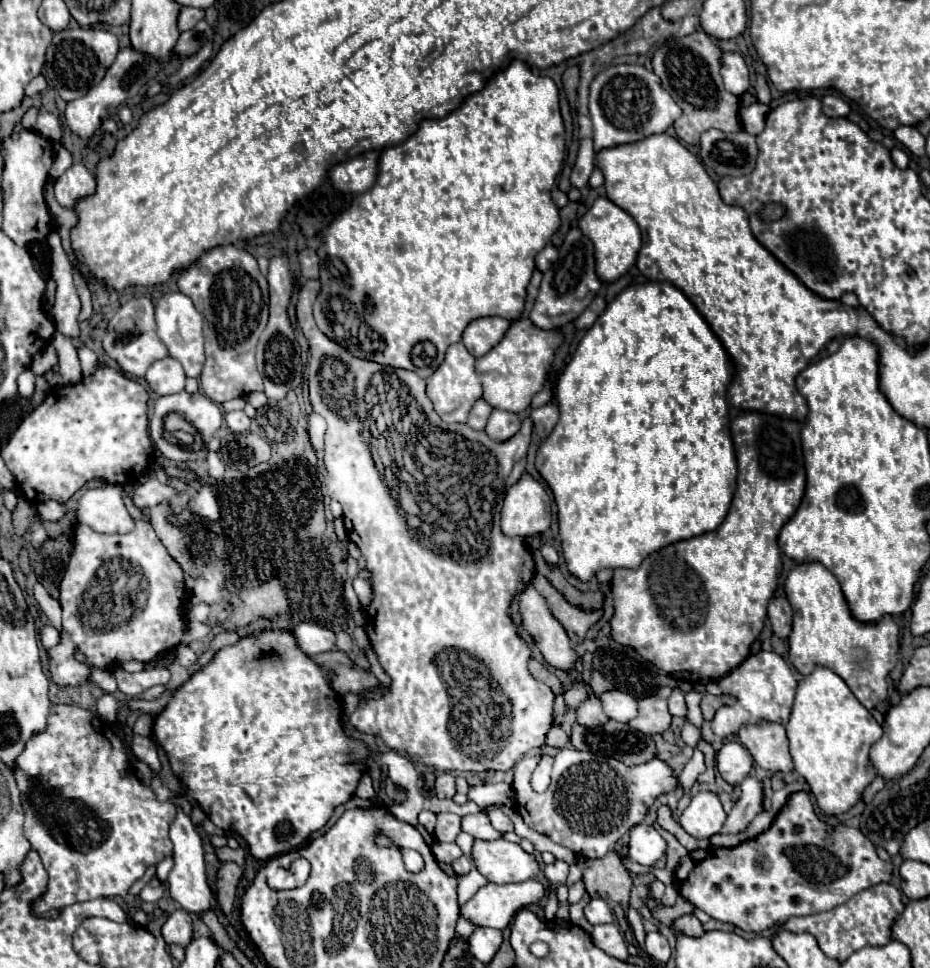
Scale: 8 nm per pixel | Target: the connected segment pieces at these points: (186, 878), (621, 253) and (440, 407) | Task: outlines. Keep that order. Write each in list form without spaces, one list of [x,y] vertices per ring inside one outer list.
[[[176,805],[176,815],[171,823],[171,841],[173,841],[173,857],[175,865],[167,877],[169,883],[169,893],[171,897],[189,913],[203,913],[211,907],[211,889],[207,885],[207,875],[205,875],[205,861],[203,861],[203,843],[199,833],[195,831],[189,815],[185,815],[181,807]]]
[[[597,197],[593,207],[579,221],[581,231],[593,241],[595,257],[597,257],[597,275],[603,281],[615,281],[637,261],[637,253],[641,249],[641,229],[635,219],[621,207],[617,207],[607,197]]]
[[[453,343],[447,349],[445,361],[437,367],[433,377],[427,379],[427,393],[435,405],[439,417],[447,423],[465,423],[473,403],[483,395],[479,377],[475,373],[475,357],[465,349],[463,343]]]

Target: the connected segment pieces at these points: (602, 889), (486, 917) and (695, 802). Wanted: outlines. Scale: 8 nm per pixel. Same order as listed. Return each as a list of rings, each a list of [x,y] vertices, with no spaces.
[[[625,849],[621,851],[609,851],[605,857],[601,859],[585,859],[579,857],[577,865],[583,871],[583,881],[585,881],[585,889],[589,893],[591,899],[599,897],[599,899],[607,899],[607,901],[615,901],[619,903],[625,911],[629,907],[629,891],[631,891],[631,879],[627,869],[621,865],[621,853],[625,853]]]
[[[529,879],[515,885],[487,883],[473,899],[461,907],[461,915],[477,923],[479,927],[505,929],[519,909],[541,903],[547,889],[541,881]]]
[[[699,791],[679,817],[679,825],[697,839],[709,839],[721,831],[725,817],[717,795],[711,791]]]

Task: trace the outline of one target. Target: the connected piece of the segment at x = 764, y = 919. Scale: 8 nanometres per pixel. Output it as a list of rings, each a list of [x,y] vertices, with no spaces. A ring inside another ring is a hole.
[[[797,791],[791,795],[789,807],[777,815],[765,833],[747,839],[737,847],[707,847],[689,853],[675,871],[675,885],[685,899],[709,917],[731,923],[747,933],[761,933],[773,925],[787,923],[791,917],[829,911],[861,889],[873,887],[881,881],[891,881],[891,877],[893,861],[881,861],[875,845],[859,829],[845,825],[829,827],[815,815],[809,795]]]

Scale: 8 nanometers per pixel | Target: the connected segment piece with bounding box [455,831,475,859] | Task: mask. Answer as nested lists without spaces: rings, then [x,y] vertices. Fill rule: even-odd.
[[[459,833],[457,835],[457,841],[455,841],[459,847],[461,847],[461,851],[463,851],[463,855],[467,857],[467,859],[471,859],[471,849],[473,849],[473,843],[475,843],[475,839],[469,835],[469,833]]]

